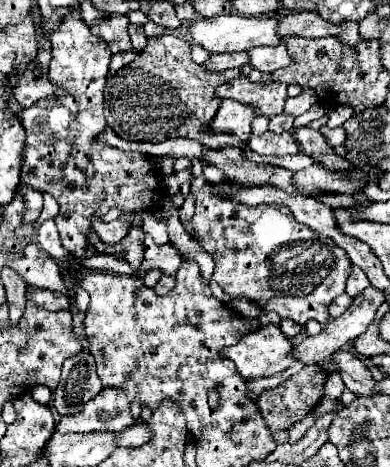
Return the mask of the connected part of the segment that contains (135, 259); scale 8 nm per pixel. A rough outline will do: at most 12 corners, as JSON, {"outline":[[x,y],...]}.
{"outline":[[133,227],[128,237],[116,245],[104,245],[96,233],[90,243],[102,253],[126,253],[124,259],[138,270],[144,257],[144,234]]}

